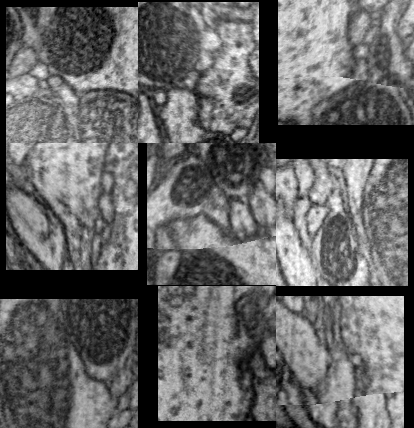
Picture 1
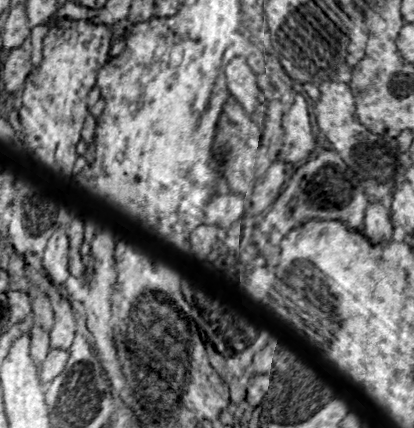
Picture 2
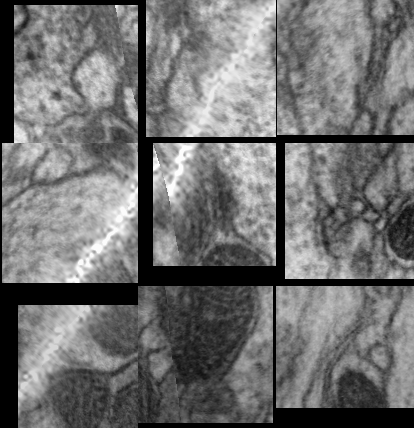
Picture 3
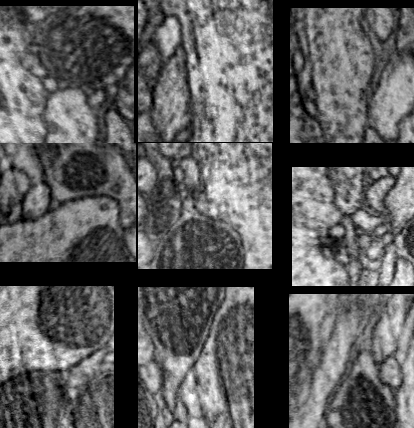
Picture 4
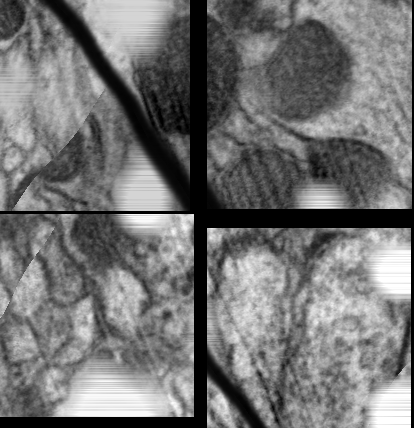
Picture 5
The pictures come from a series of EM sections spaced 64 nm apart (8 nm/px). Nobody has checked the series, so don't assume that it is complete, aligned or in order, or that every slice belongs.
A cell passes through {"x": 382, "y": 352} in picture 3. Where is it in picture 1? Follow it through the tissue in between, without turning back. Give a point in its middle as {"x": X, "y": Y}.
{"x": 315, "y": 221}

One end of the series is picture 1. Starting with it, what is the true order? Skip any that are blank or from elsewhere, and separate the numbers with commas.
1, 2, 4, 5, 3

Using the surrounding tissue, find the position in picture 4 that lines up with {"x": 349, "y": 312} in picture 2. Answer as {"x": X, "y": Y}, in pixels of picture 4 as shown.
{"x": 20, "y": 308}

